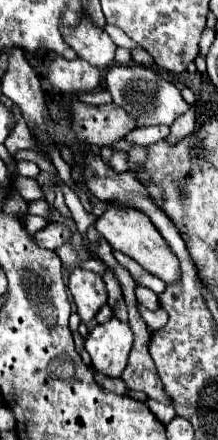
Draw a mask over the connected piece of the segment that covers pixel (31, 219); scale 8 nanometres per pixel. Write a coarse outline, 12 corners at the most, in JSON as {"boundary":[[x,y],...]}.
{"boundary":[[25,214],[27,230],[33,234],[47,226],[47,220],[41,216]]}

